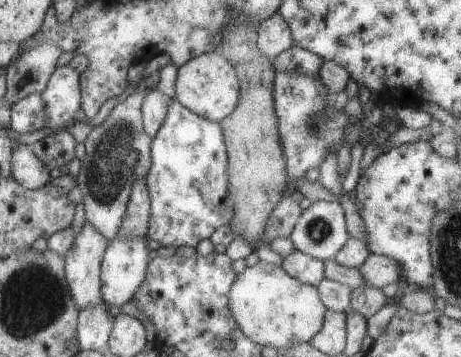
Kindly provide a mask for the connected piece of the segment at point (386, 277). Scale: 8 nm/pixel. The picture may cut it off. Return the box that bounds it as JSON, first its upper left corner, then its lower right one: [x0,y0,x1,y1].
[358,253,401,288]

